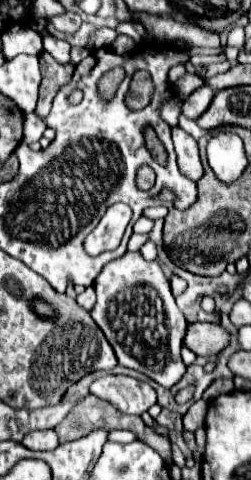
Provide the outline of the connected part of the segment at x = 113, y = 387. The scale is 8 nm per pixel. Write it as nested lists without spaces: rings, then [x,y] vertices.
[[[107,375],[97,379],[91,385],[91,393],[109,401],[115,409],[127,415],[141,415],[157,403],[155,389],[149,383],[125,375]]]

